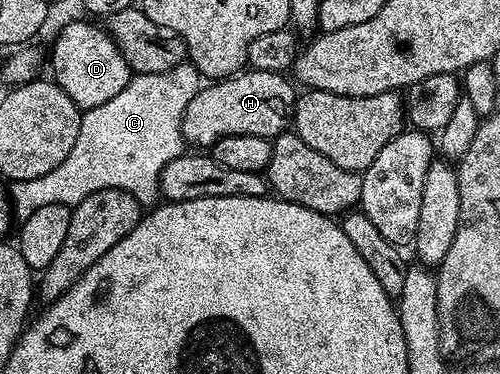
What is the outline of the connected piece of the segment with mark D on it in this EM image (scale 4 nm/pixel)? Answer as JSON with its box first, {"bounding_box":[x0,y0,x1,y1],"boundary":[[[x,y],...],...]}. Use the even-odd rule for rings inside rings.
{"bounding_box":[49,20,132,111],"boundary":[[[90,20],[87,21],[71,21],[59,34],[55,37],[55,42],[51,45],[51,53],[49,49],[49,69],[53,74],[54,80],[65,91],[65,95],[69,95],[69,99],[73,99],[73,103],[80,111],[86,111],[93,107],[101,107],[101,103],[109,103],[109,99],[113,99],[113,95],[119,94],[132,79],[131,68],[127,66],[127,60],[121,55],[121,51],[115,45],[114,39],[108,34],[106,28],[99,29]]]}

